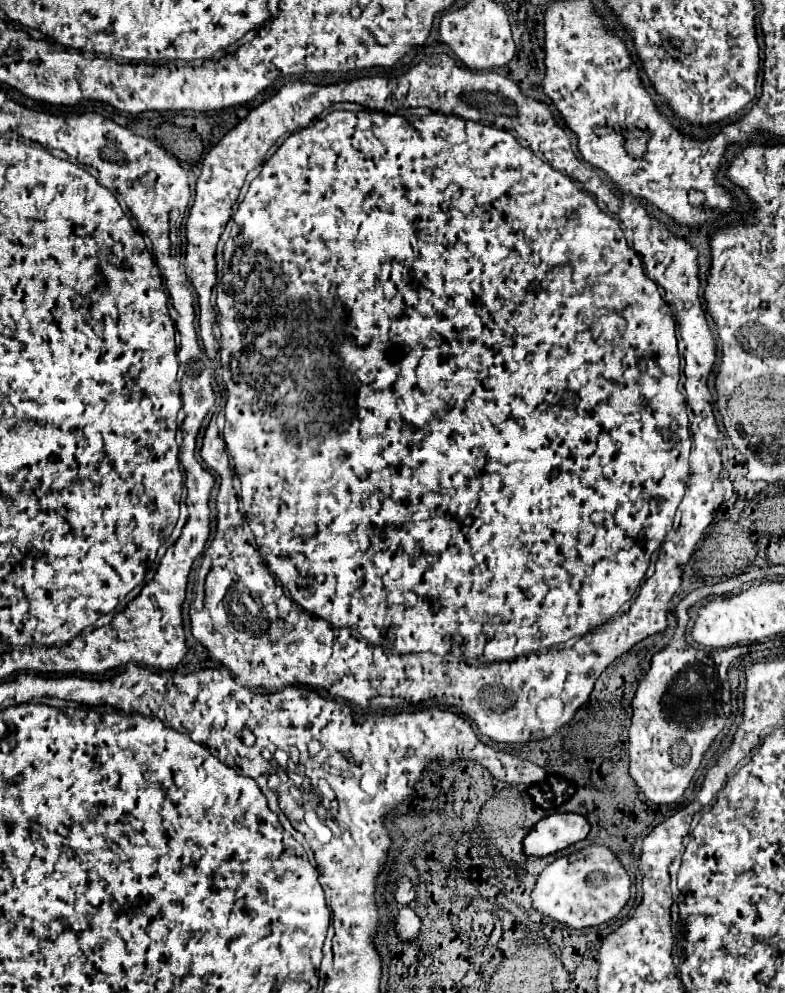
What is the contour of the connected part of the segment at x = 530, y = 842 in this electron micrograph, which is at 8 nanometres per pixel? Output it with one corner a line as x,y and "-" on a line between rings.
554,813
540,823
526,835
524,839
524,853
526,855
552,855
556,851
562,851
582,839
590,833
590,823
586,817
578,813

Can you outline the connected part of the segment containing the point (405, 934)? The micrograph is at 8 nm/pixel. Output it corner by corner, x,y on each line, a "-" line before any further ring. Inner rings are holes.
404,907
396,915
396,927
394,929
396,929
396,935
402,943
412,943
420,933
420,925
422,925
420,917
410,907

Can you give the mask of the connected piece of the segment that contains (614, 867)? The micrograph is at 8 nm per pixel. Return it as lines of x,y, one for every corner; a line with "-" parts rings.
590,845
550,863
536,881
532,907
574,929
602,925
614,919
630,899
630,877
620,859
604,845

